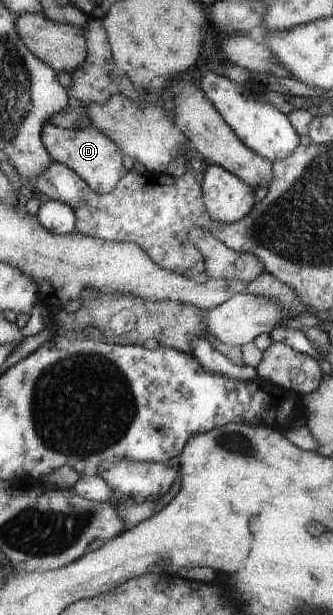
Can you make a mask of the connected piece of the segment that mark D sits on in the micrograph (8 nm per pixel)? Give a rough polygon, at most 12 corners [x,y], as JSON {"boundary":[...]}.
{"boundary":[[47,121],[42,141],[53,160],[96,193],[128,173],[120,146],[96,126]]}

